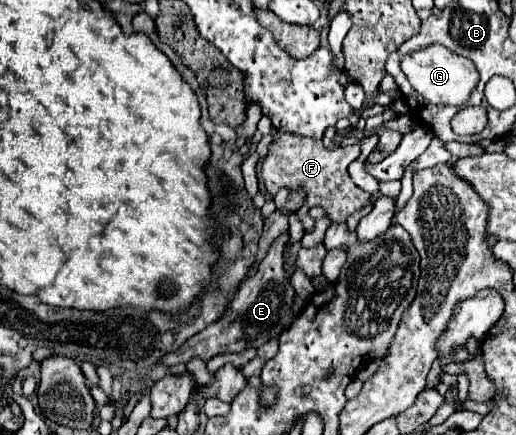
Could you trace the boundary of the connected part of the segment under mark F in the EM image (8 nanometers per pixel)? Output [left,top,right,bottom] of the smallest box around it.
[261,130,371,232]

